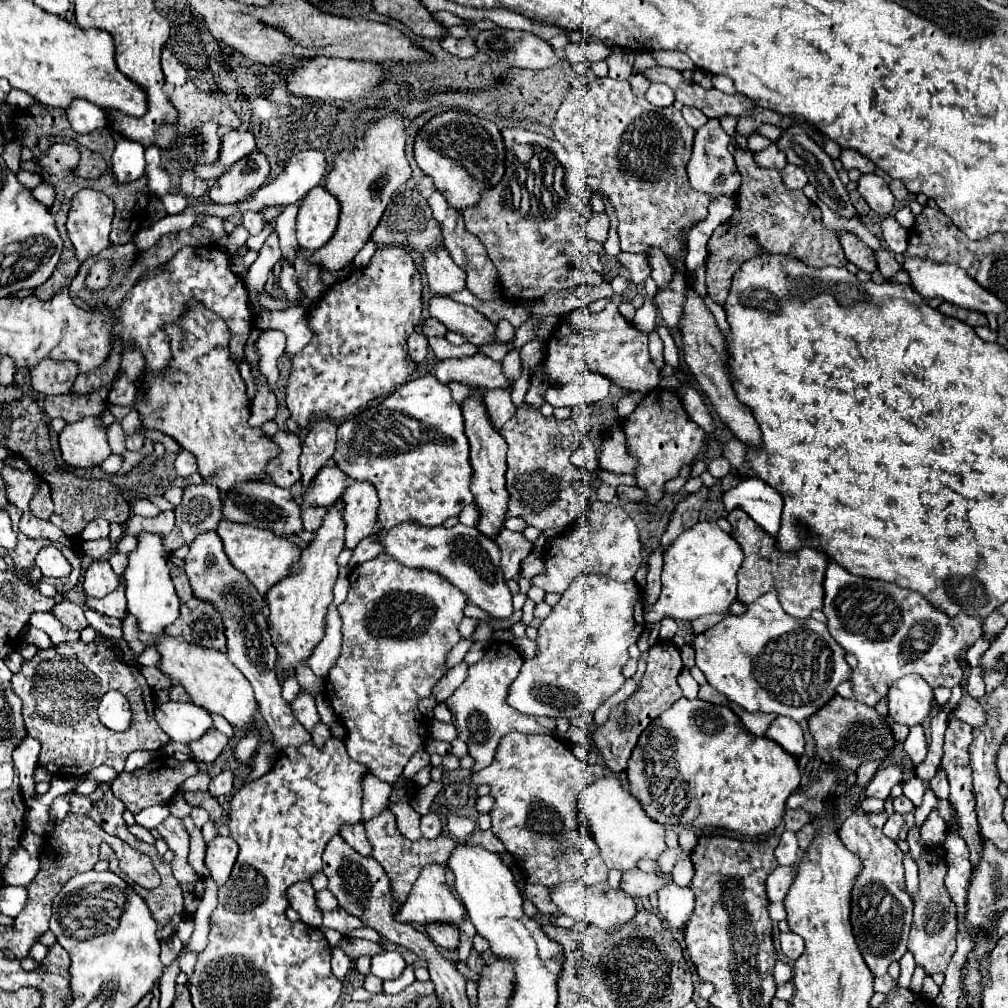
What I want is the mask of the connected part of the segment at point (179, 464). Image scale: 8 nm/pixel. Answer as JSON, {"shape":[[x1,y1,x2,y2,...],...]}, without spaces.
{"shape":[[183,449,183,451,177,455,175,469,177,469,177,473,179,473,181,477,189,477,191,473,195,473,195,471,197,471,197,459,195,459,195,455]]}

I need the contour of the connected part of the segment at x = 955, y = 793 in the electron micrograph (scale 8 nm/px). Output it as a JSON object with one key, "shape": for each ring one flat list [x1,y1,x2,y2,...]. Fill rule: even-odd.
{"shape":[[949,719,947,721,947,729,945,729,945,755,941,759,941,767,947,773,949,779,949,801,955,809,955,821,959,823,959,833,963,835,963,839,969,845,971,851,971,863,975,865,981,857,981,841,979,841,979,829,977,829,977,815,975,815,975,797,973,797,973,787,971,787,971,765,969,765,969,753,967,747,971,745,973,735,971,735,971,725,959,721,959,719]]}

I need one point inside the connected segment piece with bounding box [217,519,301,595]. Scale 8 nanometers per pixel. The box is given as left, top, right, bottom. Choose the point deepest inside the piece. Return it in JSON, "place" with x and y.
{"place":[265,558]}

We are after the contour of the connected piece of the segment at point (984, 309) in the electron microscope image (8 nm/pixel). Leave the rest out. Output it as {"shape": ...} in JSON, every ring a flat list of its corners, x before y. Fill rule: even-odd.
{"shape":[[905,257,903,259,903,269,909,273,911,287,923,297,923,299,933,299,933,297,943,297,949,303,955,303,965,309,975,309,981,313,1005,313,1005,303,1001,303,995,295,991,295,987,289,979,287,975,279,971,279,961,267,955,265,943,265,935,263,931,259,919,259,919,257]]}

